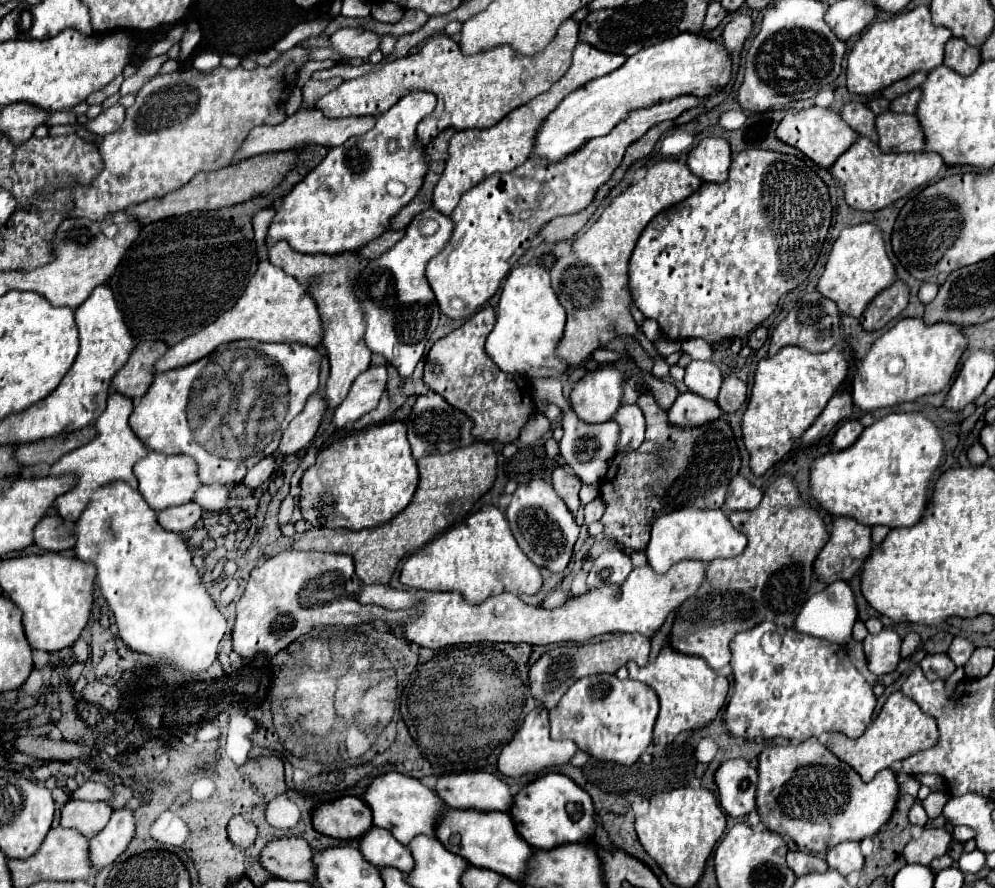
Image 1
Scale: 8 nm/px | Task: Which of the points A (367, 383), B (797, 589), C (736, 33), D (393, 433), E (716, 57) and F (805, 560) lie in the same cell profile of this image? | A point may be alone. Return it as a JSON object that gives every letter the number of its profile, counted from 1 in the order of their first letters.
{"A":1,"B":2,"C":3,"D":4,"E":5,"F":2}

